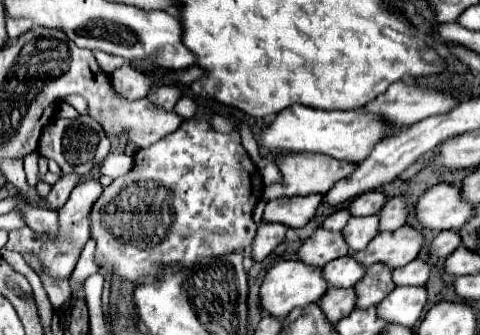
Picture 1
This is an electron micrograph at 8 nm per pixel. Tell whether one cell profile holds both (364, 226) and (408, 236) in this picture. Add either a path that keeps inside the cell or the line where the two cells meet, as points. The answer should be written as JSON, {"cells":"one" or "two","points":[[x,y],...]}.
{"cells":"two","points":[[354,253],[364,250],[371,243],[371,240],[373,240],[373,238],[375,238],[377,234],[380,234],[380,232]]}

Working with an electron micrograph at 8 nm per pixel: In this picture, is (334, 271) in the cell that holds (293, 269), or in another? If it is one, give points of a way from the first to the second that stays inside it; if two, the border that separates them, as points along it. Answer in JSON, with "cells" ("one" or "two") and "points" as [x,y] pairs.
{"cells":"two","points":[[322,267],[322,277],[325,278],[326,283],[329,283],[330,287]]}

